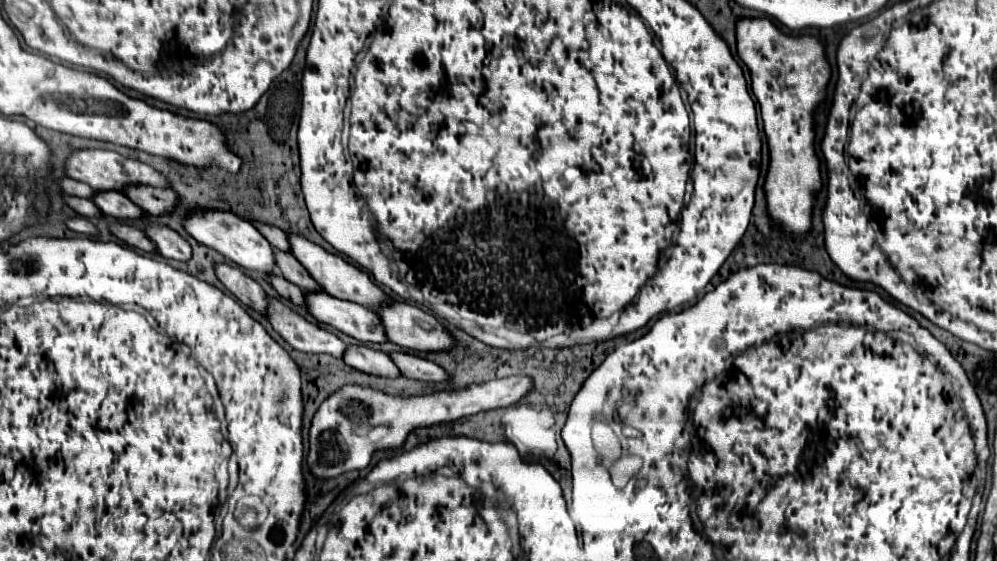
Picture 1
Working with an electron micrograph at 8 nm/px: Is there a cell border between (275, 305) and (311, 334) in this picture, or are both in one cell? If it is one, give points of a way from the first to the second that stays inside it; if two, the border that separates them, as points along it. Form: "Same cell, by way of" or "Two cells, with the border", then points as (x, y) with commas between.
Same cell, by way of (294, 319)

